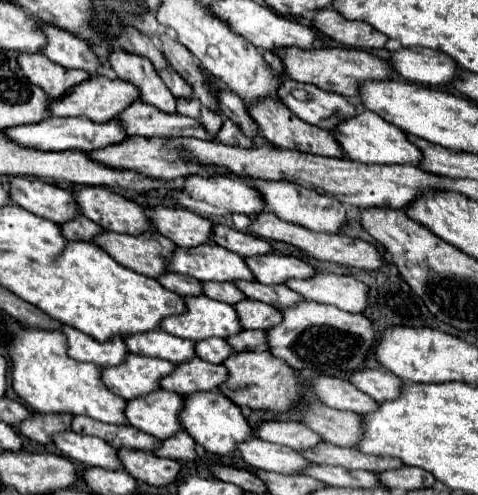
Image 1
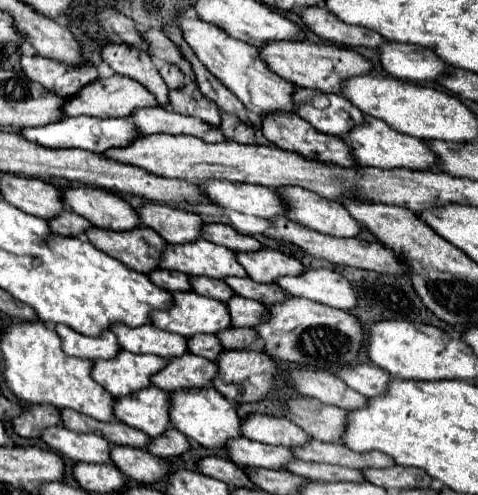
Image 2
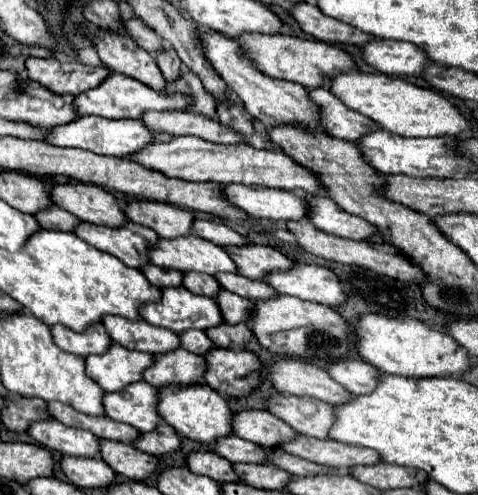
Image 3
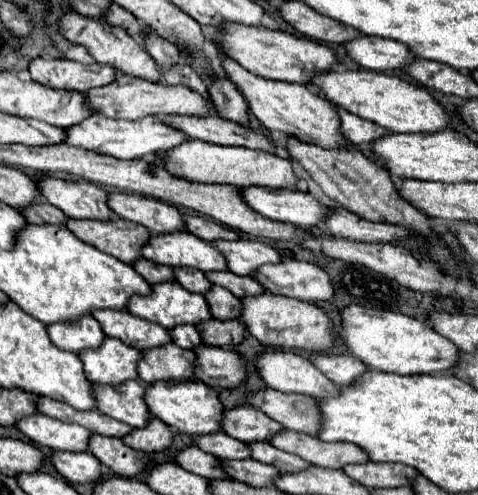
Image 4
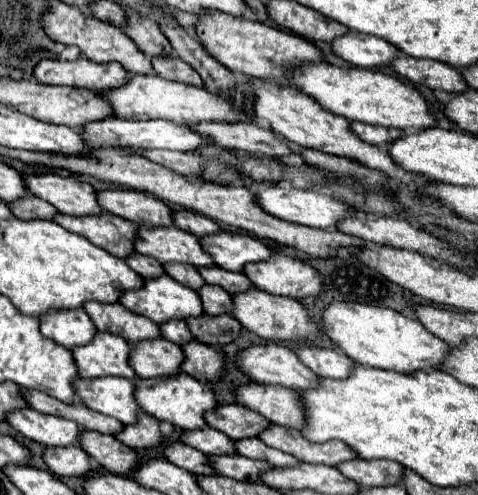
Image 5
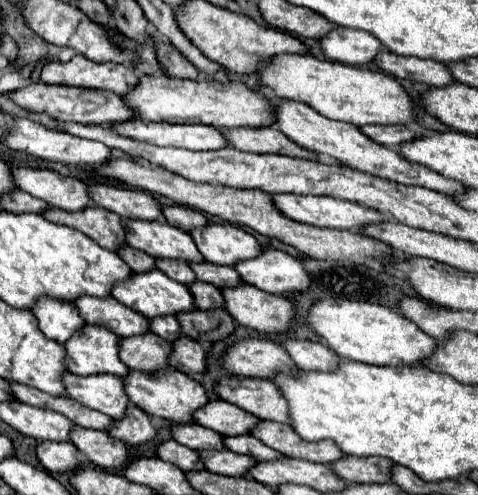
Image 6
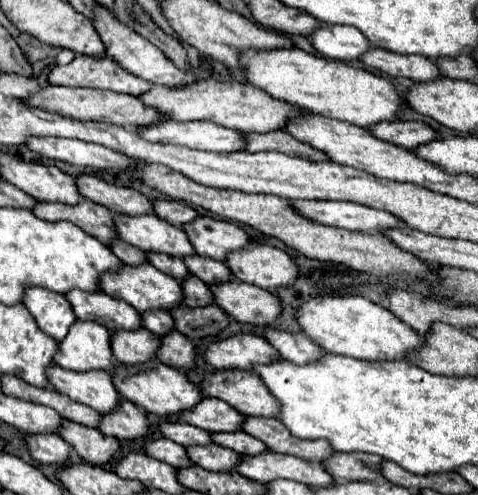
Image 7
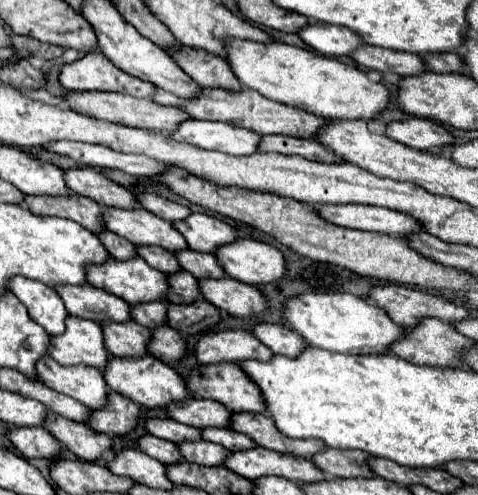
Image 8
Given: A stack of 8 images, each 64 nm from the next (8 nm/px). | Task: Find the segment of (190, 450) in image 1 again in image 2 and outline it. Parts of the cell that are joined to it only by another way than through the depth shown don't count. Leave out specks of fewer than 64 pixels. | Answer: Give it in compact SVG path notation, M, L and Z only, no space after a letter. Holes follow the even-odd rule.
M170 428L164 436L154 438L152 444L148 444L148 452L154 454L154 456L160 456L160 458L180 456L180 454L184 454L188 450L190 450L188 438L176 428Z

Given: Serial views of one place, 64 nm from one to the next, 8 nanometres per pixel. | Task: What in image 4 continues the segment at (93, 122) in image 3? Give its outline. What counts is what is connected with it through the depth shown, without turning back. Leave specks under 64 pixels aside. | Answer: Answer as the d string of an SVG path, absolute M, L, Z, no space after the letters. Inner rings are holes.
M92 114L86 120L82 120L82 124L66 128L66 132L68 138L64 138L64 144L80 146L84 150L102 152L106 156L116 156L116 158L144 158L152 152L174 148L186 140L186 134L166 126L162 120L156 120L152 116L146 116L144 120L112 120L100 114Z

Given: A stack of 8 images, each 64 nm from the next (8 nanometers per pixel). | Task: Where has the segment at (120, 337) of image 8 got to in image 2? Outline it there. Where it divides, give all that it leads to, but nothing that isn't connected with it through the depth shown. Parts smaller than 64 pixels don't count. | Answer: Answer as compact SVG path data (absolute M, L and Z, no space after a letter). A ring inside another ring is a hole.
M184 354L182 358L168 360L168 366L152 376L152 384L166 392L204 388L212 386L216 372L216 362L208 362L196 354Z

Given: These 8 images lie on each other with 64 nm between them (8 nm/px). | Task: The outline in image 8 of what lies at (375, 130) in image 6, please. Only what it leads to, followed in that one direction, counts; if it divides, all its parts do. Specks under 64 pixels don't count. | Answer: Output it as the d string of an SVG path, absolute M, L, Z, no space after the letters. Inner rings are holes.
M408 118L402 122L388 122L386 132L388 138L406 144L418 150L440 150L452 144L452 136L448 130L432 120L424 118Z

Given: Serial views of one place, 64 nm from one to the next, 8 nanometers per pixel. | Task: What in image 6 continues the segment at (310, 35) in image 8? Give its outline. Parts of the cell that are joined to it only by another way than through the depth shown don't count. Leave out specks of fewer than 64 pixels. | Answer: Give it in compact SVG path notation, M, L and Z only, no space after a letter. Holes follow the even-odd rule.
M336 28L324 36L320 44L328 58L350 66L370 64L380 52L384 52L384 46L376 36L352 28Z

